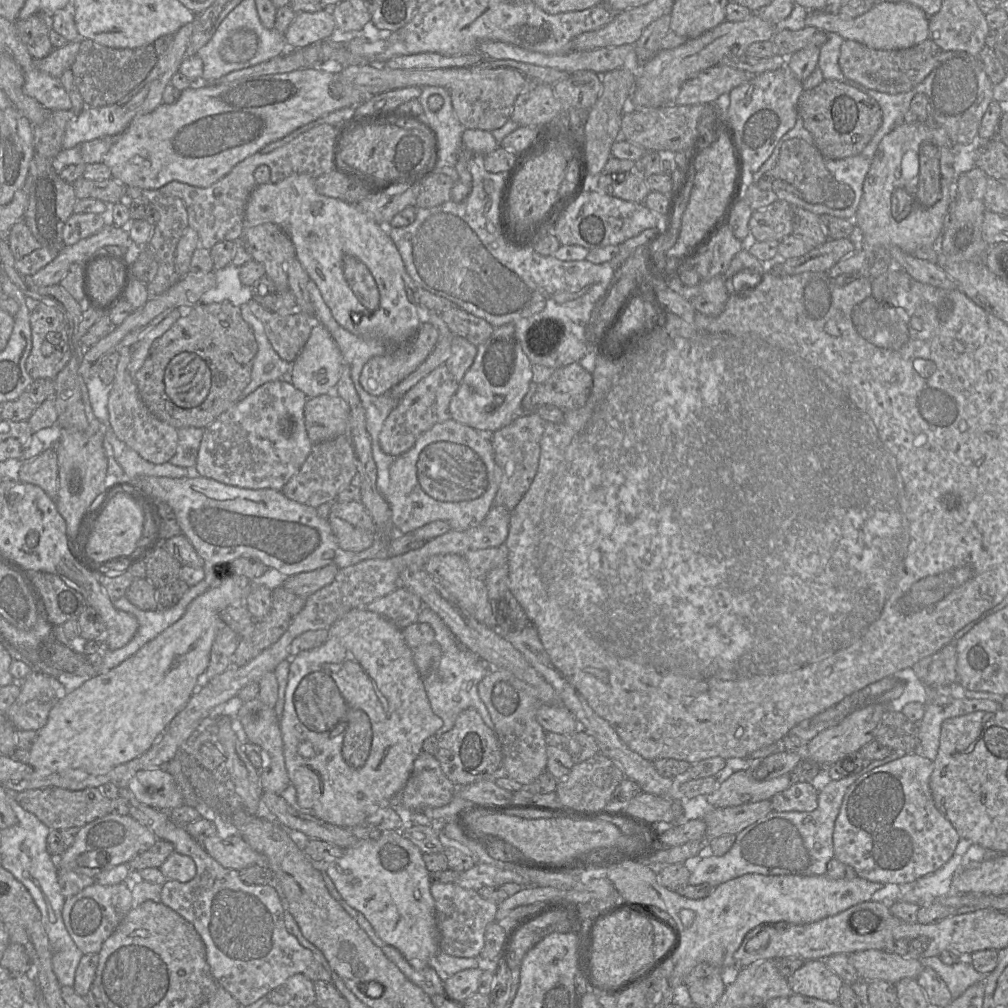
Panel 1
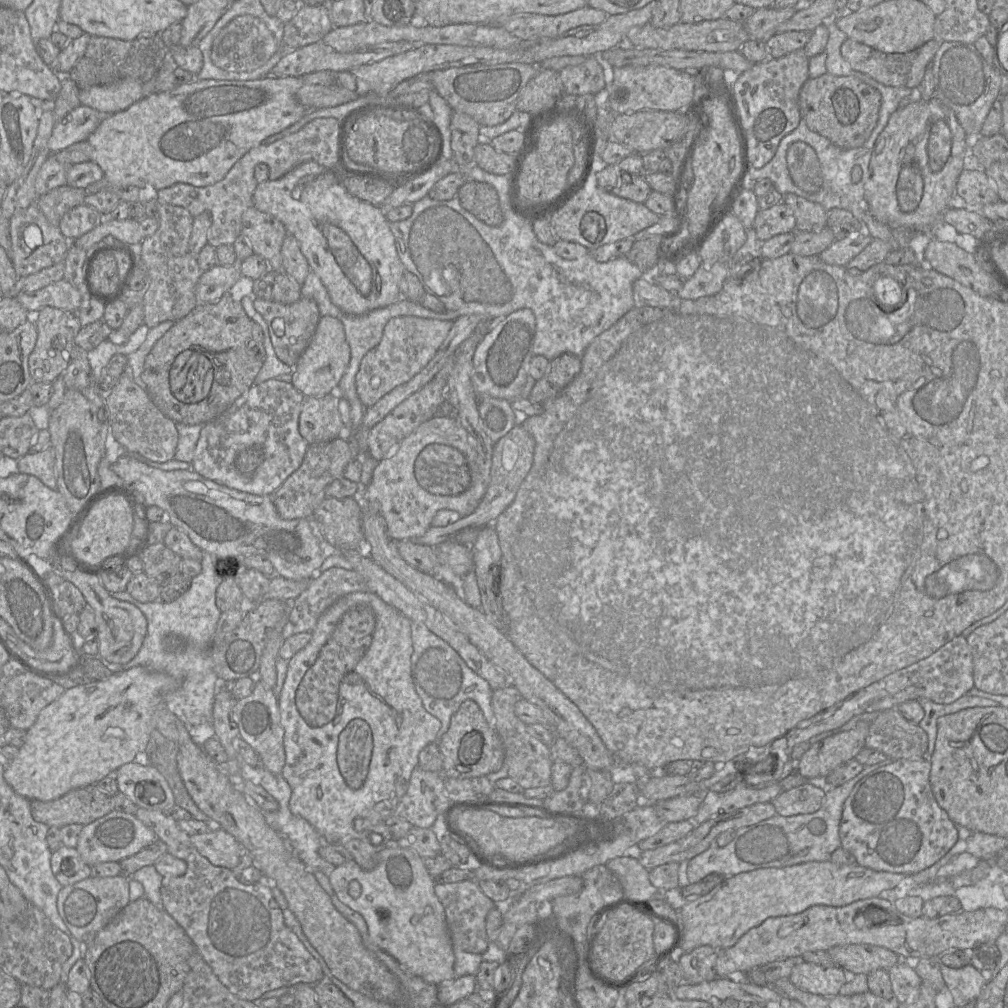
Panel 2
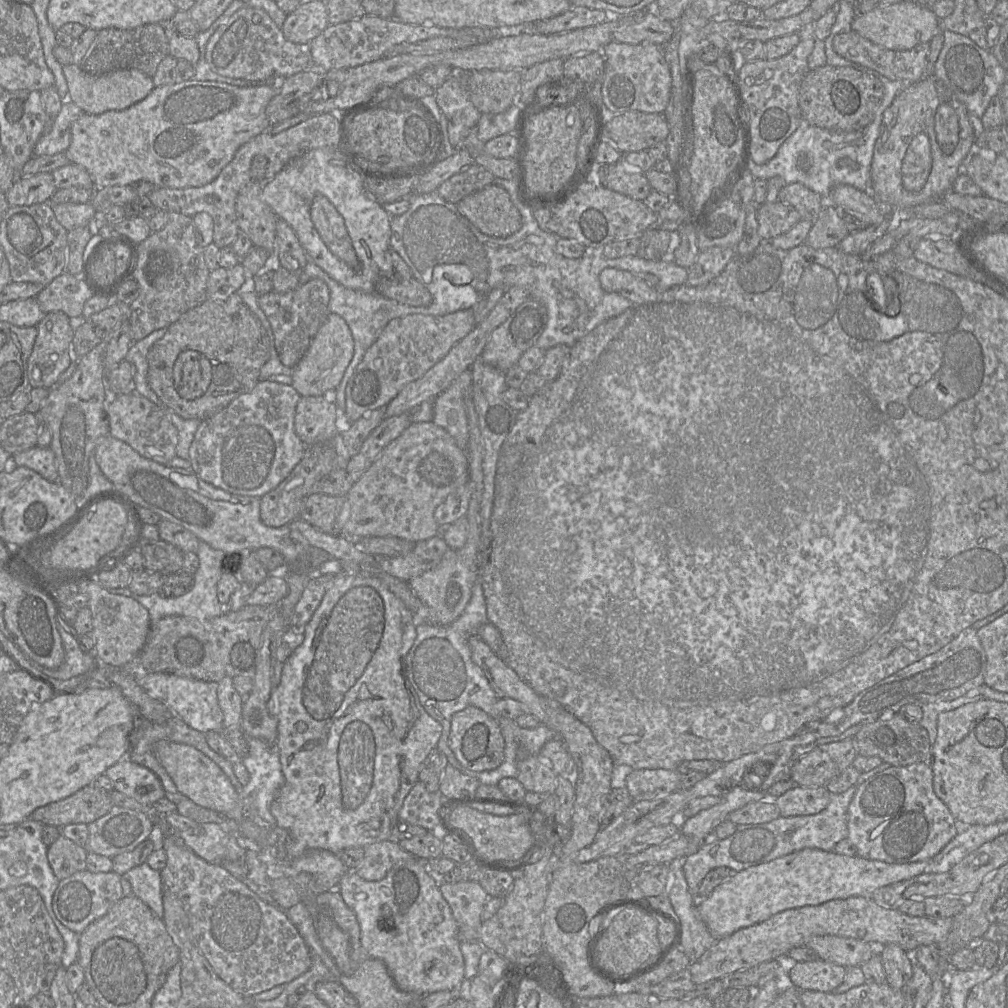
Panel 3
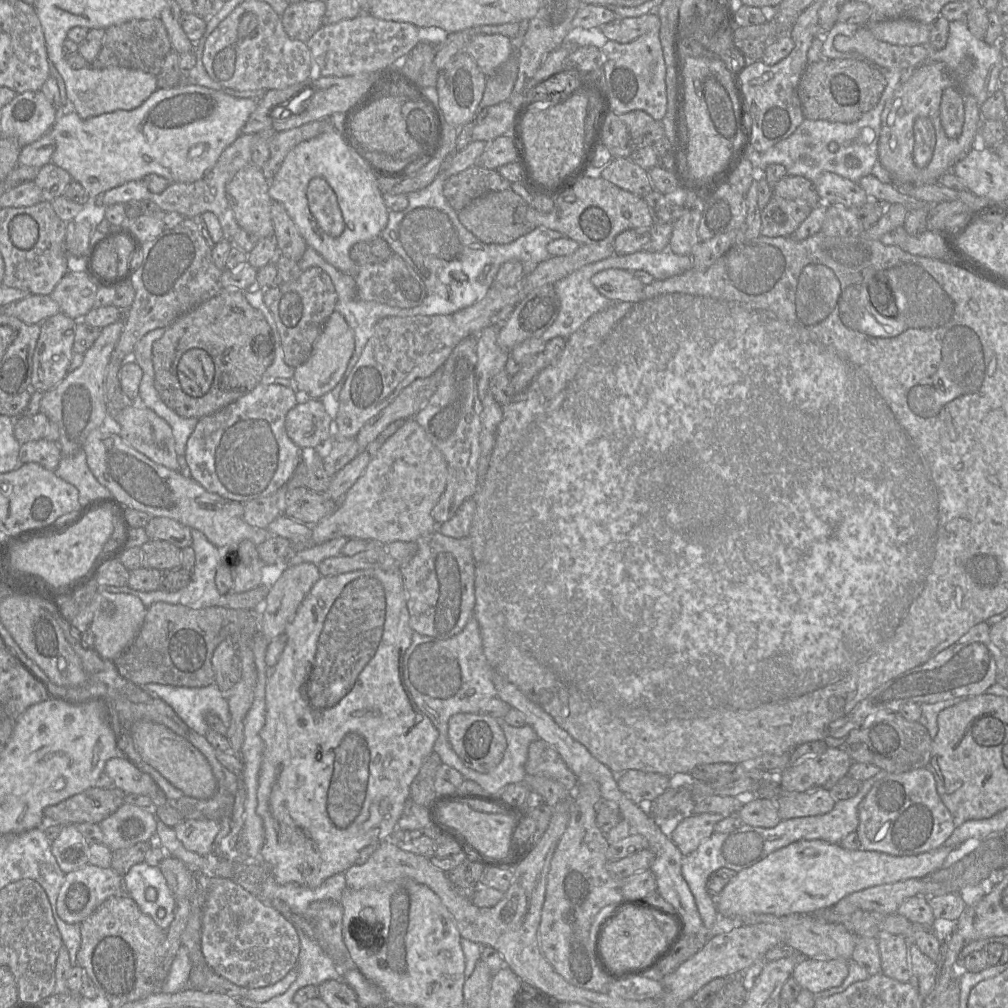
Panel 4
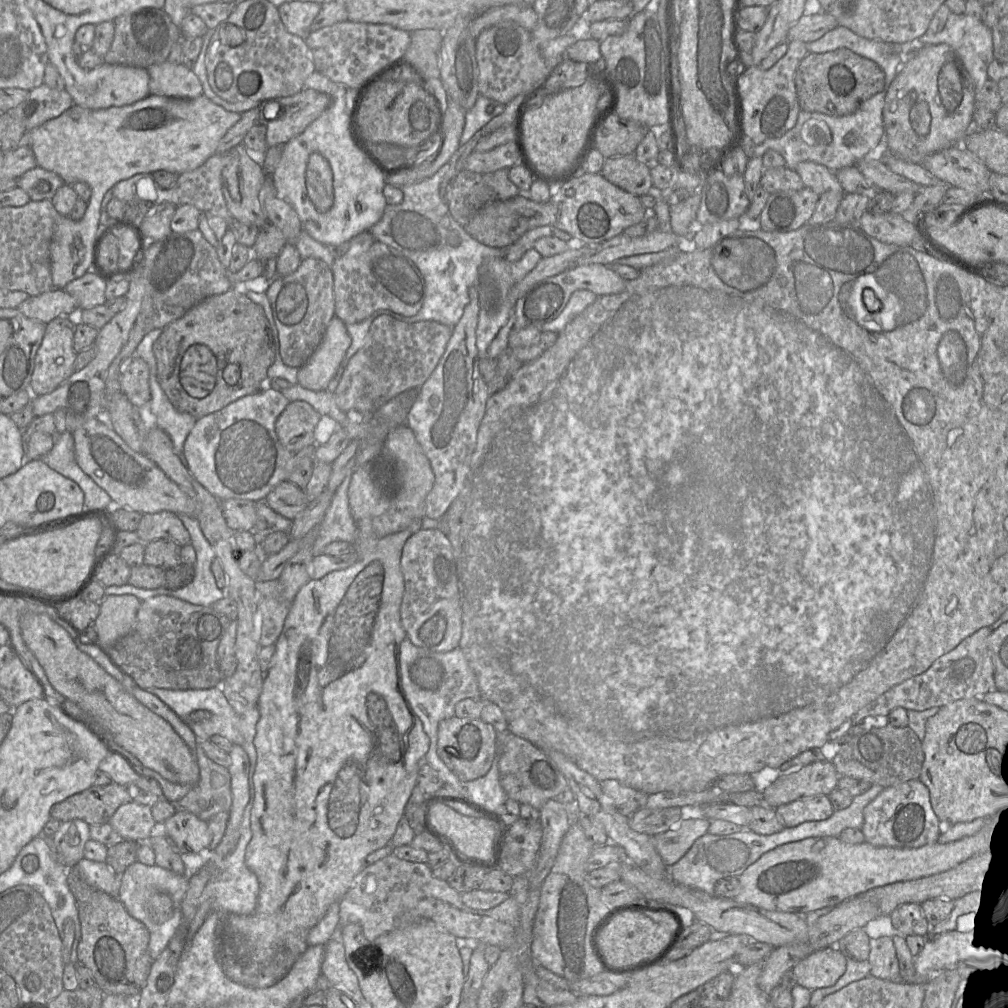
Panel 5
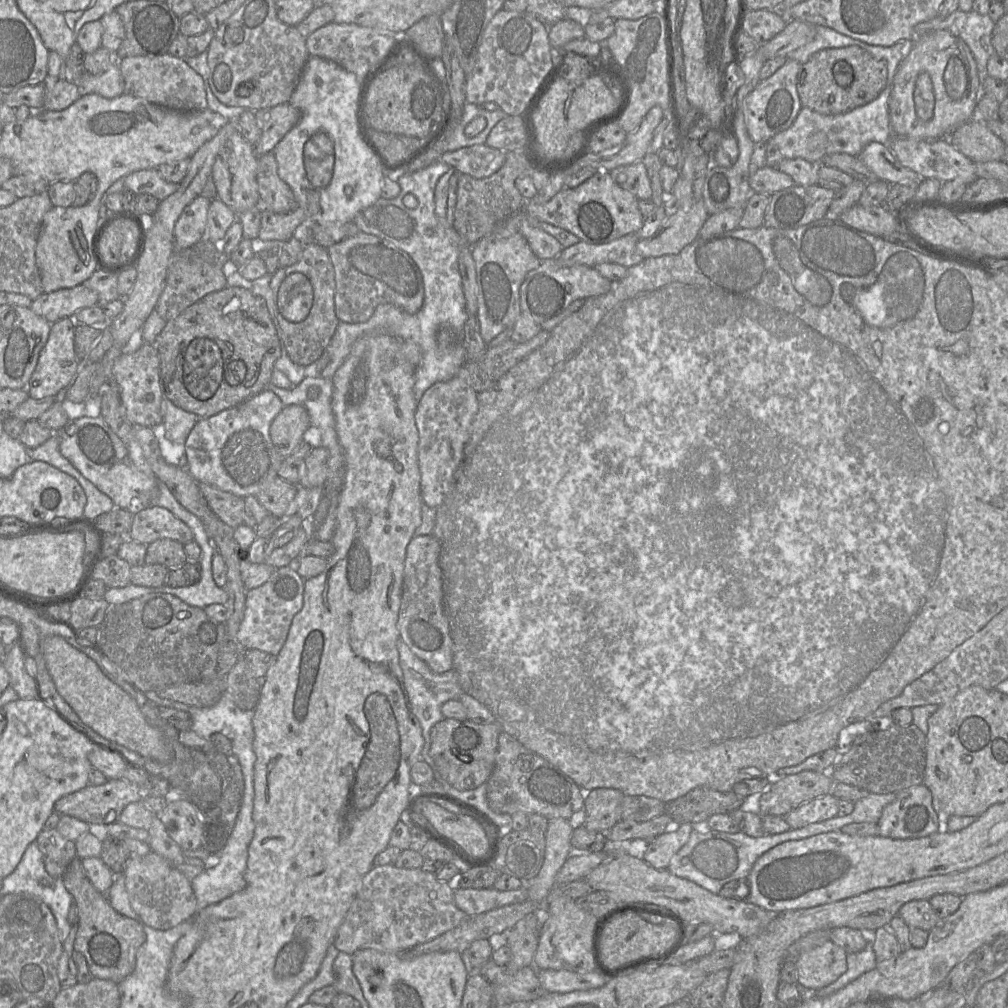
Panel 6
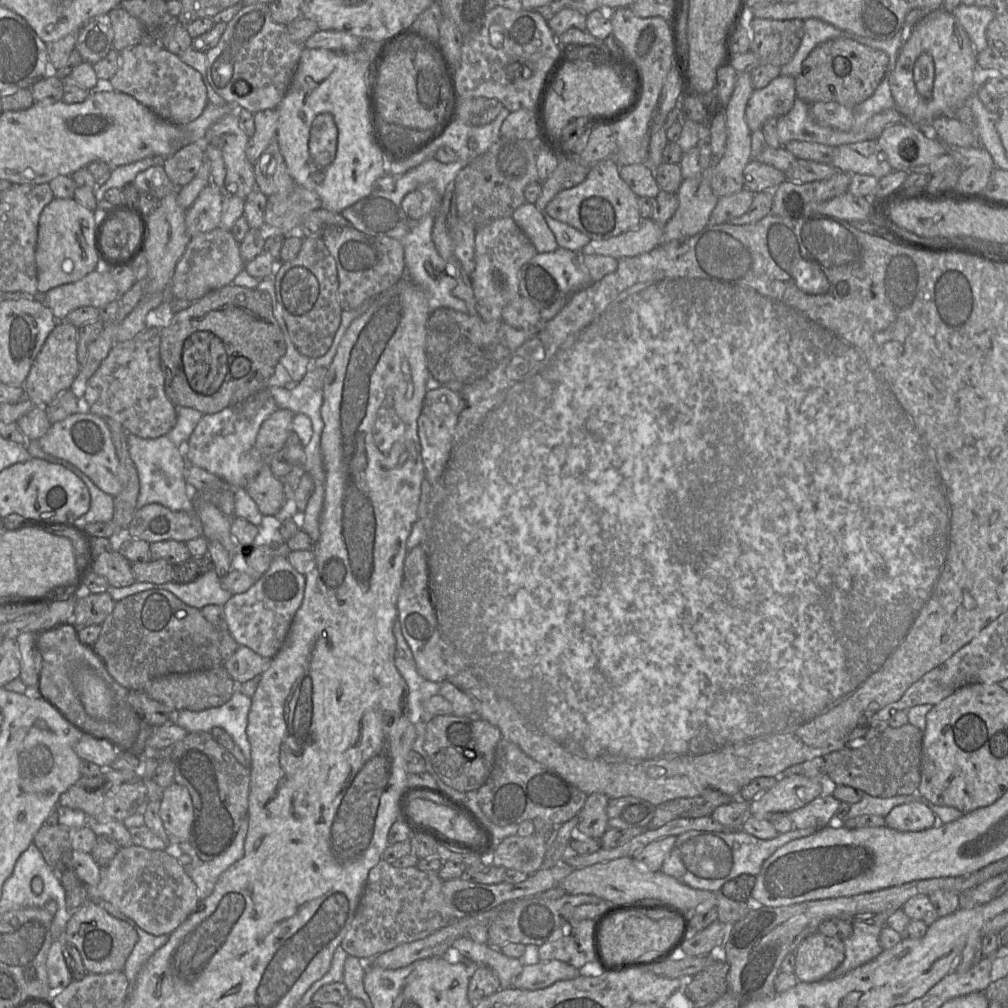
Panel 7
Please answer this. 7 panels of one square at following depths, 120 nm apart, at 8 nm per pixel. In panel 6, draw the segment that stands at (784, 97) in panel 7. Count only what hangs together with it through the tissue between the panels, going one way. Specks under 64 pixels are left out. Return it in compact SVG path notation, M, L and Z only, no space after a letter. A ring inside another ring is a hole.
M787 59L772 76L760 81L743 102L743 113L748 134L754 143L763 142L788 129L796 119L802 104L796 88L796 79L801 64Z

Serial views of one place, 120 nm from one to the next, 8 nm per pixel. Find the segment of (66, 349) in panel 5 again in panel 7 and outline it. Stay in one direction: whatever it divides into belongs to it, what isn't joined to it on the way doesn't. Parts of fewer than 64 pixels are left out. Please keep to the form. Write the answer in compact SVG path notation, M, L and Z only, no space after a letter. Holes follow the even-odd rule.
M59 321L45 340L24 381L25 397L35 406L46 406L66 390L76 379L80 364L77 360L77 328L67 321Z

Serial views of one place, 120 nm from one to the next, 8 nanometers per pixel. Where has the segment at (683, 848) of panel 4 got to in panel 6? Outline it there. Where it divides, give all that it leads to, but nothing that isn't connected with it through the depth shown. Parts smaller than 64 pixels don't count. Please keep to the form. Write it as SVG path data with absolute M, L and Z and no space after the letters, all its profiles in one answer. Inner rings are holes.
M690 823L674 825L672 831L658 835L648 843L647 850L642 859L655 869L667 869L671 858L687 843L692 831L697 831L698 827L699 825L693 825Z

